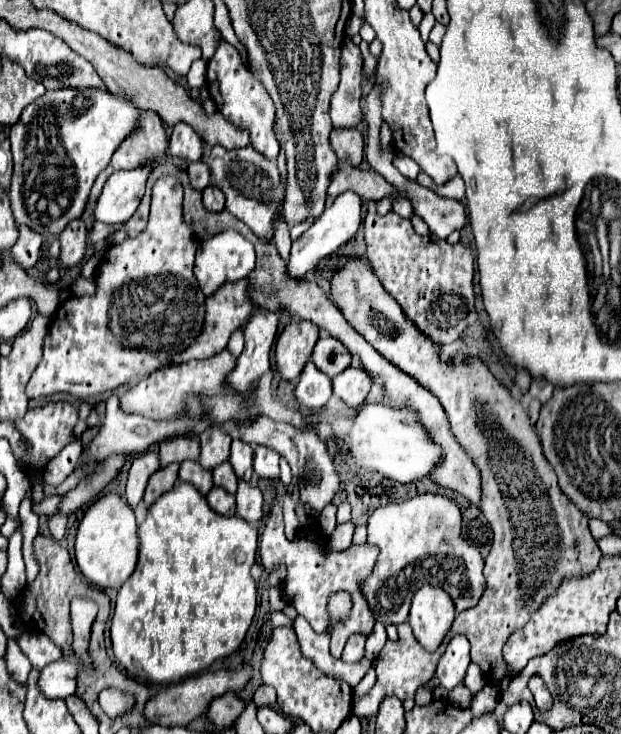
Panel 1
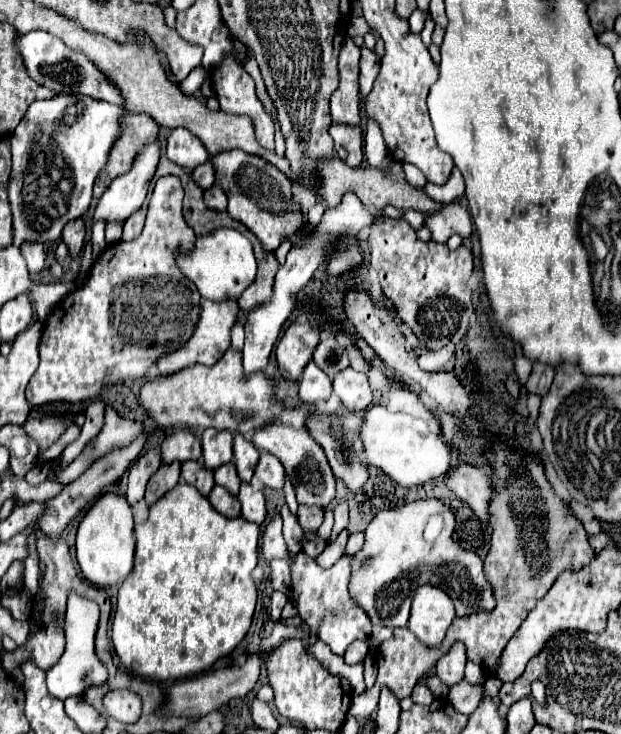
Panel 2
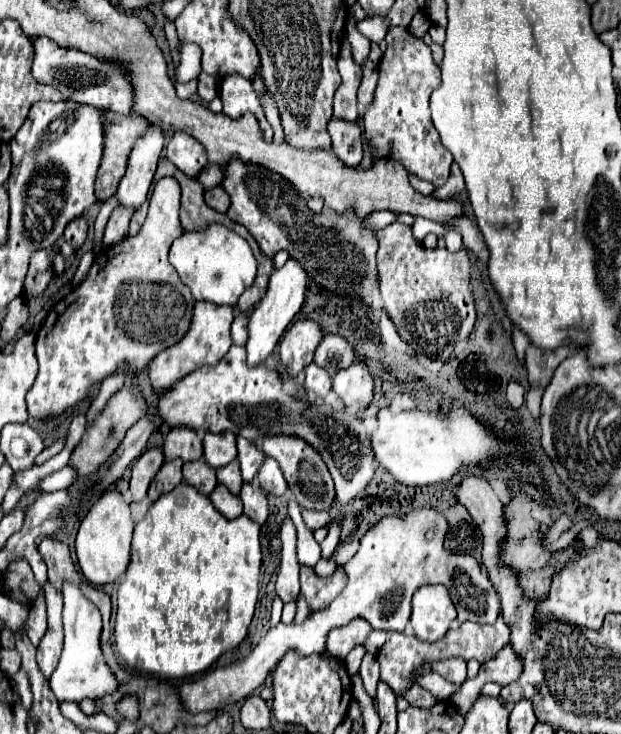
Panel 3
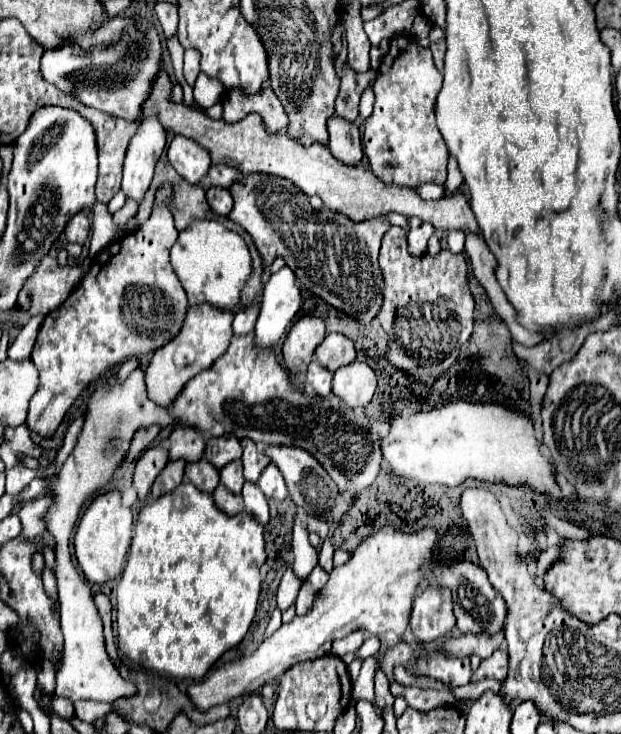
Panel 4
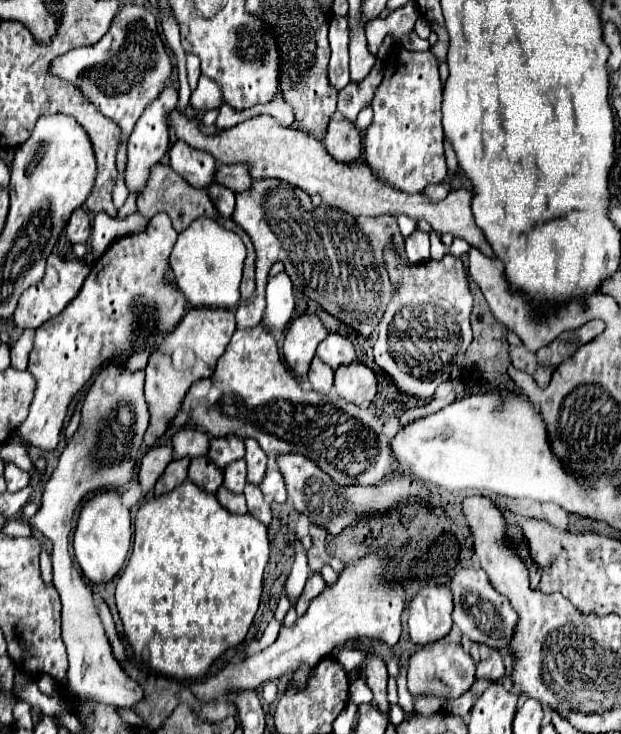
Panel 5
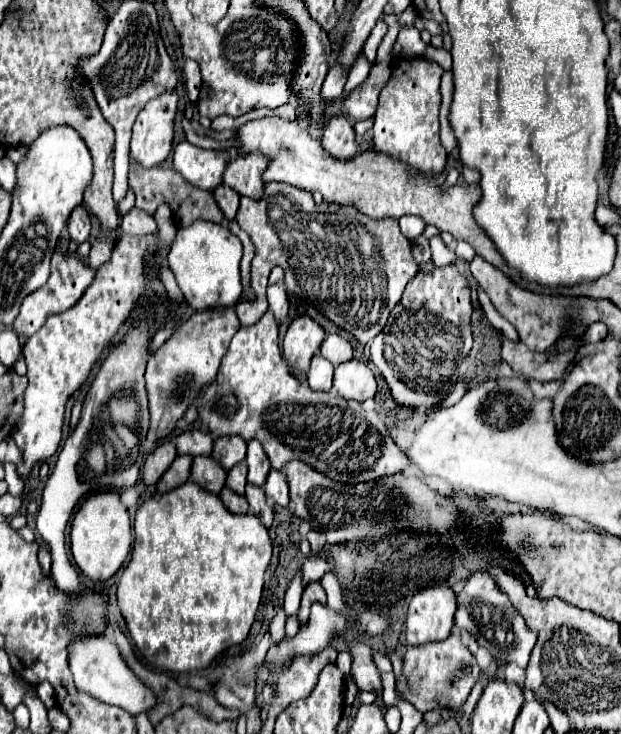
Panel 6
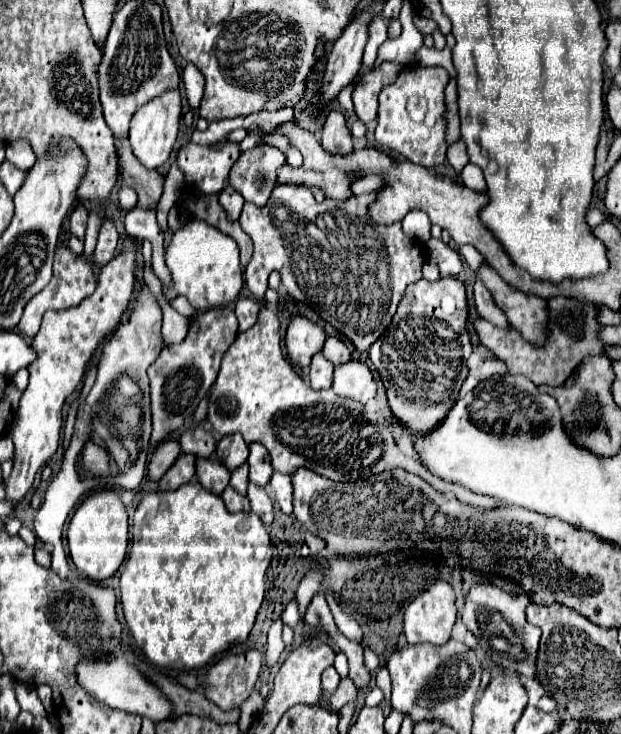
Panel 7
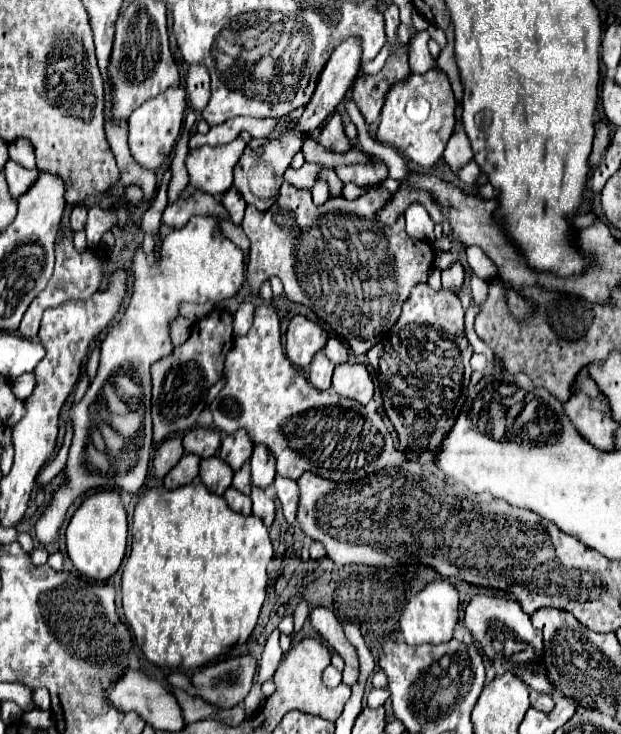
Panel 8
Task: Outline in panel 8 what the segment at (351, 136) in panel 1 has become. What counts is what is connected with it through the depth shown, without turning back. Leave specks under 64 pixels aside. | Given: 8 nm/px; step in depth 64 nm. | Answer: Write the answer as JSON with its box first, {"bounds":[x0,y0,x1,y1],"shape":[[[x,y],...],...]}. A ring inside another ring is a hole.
{"bounds":[318,112,352,152],"shape":[[[334,112],[328,122],[324,124],[320,136],[318,136],[318,144],[322,144],[328,152],[348,152],[352,148],[346,132],[344,132],[344,124],[342,124],[342,116],[340,112]]]}

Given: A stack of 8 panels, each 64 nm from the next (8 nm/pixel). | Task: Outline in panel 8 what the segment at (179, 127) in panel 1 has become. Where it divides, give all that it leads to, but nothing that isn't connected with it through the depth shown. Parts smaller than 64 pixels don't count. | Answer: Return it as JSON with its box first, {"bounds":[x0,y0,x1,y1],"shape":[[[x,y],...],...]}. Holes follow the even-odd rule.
{"bounds":[186,138,246,196],"shape":[[[238,138],[224,146],[200,146],[188,150],[186,168],[190,186],[212,196],[222,196],[232,186],[232,168],[244,148],[246,142]]]}

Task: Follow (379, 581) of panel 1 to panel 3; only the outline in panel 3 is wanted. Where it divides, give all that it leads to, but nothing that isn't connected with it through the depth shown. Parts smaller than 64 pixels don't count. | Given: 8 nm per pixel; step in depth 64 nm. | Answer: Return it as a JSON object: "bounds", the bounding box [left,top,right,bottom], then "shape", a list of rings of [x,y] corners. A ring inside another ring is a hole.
{"bounds":[178,506,500,714],"shape":[[[434,506],[412,508],[404,516],[384,516],[380,522],[376,522],[372,528],[368,528],[368,532],[360,540],[358,552],[354,554],[352,560],[348,560],[344,564],[344,570],[348,574],[348,584],[342,590],[342,594],[328,608],[324,608],[322,612],[312,614],[302,624],[288,624],[286,626],[286,624],[280,622],[278,626],[274,626],[258,642],[258,646],[252,650],[252,654],[246,656],[244,660],[234,662],[234,664],[224,666],[224,668],[214,668],[214,670],[206,672],[204,676],[200,676],[200,678],[196,678],[192,682],[182,684],[178,688],[178,696],[180,696],[182,706],[190,714],[198,714],[198,712],[218,712],[218,710],[222,710],[224,706],[228,706],[232,702],[242,702],[244,698],[248,698],[264,682],[268,672],[276,666],[278,658],[288,648],[294,648],[294,650],[298,650],[304,656],[320,652],[324,648],[328,630],[334,628],[334,626],[348,624],[354,616],[362,616],[364,620],[368,620],[368,624],[372,628],[380,628],[380,630],[386,630],[386,632],[392,632],[392,630],[400,630],[402,632],[406,628],[408,620],[410,620],[410,600],[412,600],[412,594],[422,584],[442,584],[442,586],[446,586],[446,590],[450,592],[450,598],[452,598],[452,602],[454,602],[454,606],[458,610],[458,622],[466,622],[466,620],[470,620],[470,622],[494,622],[498,612],[500,612],[500,598],[498,598],[498,592],[496,592],[496,588],[492,586],[492,582],[488,578],[488,572],[484,570],[484,566],[474,556],[468,556],[468,554],[456,556],[454,552],[450,552],[444,546],[446,532],[448,532],[448,520]]]}

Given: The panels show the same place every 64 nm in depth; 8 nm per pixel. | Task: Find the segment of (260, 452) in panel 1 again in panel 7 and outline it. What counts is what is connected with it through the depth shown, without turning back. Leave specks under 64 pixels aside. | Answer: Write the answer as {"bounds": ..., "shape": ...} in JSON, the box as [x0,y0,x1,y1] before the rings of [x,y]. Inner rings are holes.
{"bounds":[270,472,292,514],"shape":[[[274,472],[270,478],[270,486],[274,490],[274,500],[280,504],[282,512],[290,514],[292,512],[292,482],[288,474]]]}

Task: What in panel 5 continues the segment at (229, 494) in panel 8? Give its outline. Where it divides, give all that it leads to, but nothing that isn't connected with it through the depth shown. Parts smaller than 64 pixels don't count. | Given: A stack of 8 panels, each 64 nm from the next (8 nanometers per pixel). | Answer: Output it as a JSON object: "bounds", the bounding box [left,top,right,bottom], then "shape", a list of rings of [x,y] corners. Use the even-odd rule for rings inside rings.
{"bounds":[216,486,246,514],"shape":[[[220,486],[220,490],[216,492],[216,498],[218,498],[220,506],[224,506],[228,512],[246,514],[246,502],[244,502],[242,494],[232,494],[228,488]]]}

